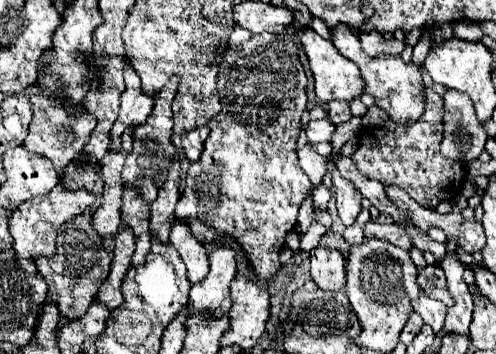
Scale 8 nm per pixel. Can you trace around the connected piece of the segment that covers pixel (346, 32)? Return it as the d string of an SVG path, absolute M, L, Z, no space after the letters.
M343 24L333 30L333 46L339 50L339 54L343 54L353 64L357 64L357 68L363 72L367 94L371 94L377 100L377 106L381 106L391 116L393 122L413 124L423 116L427 86L423 82L421 70L413 62L405 64L401 56L377 56L377 58L367 56L361 48L357 34L351 32L351 28L343 28Z

